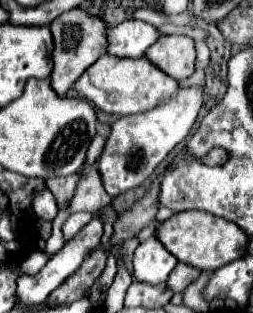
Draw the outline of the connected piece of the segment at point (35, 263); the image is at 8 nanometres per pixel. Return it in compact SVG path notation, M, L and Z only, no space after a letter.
M34 250L26 256L26 260L22 260L18 264L18 270L22 270L22 274L34 274L38 272L46 262L50 260L50 256L44 250Z

